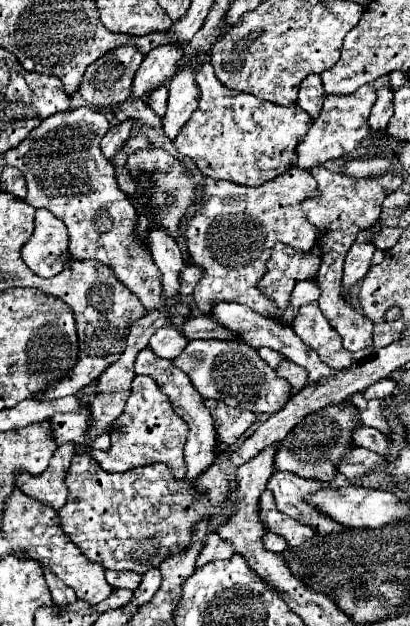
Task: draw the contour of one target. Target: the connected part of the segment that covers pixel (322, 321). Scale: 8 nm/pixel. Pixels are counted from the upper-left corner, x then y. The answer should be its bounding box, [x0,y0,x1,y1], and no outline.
[291,303,353,371]

